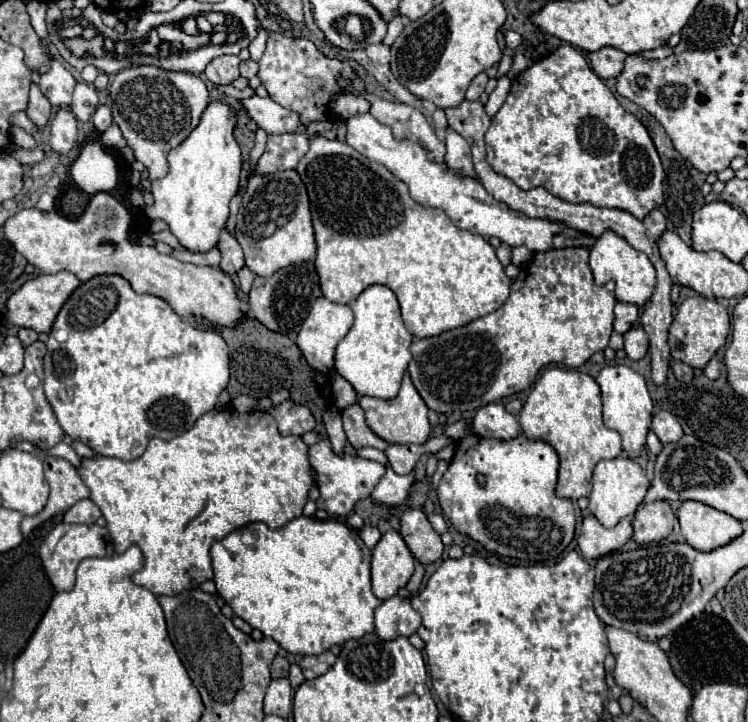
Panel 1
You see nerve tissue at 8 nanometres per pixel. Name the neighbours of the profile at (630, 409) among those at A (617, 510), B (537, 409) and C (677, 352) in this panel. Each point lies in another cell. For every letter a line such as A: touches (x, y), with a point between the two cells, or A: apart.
A: touches (630, 457)
B: touches (602, 416)
C: apart

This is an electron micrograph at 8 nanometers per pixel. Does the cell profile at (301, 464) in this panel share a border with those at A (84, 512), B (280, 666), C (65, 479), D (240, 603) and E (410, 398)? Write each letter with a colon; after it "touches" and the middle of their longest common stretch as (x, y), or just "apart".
A: touches (96, 505)
B: apart
C: touches (83, 481)
D: touches (241, 527)
E: apart

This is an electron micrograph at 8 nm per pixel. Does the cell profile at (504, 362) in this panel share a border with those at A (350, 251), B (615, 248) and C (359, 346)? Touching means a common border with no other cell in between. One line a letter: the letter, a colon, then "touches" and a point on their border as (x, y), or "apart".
A: touches (469, 321)
B: touches (596, 282)
C: touches (410, 353)

